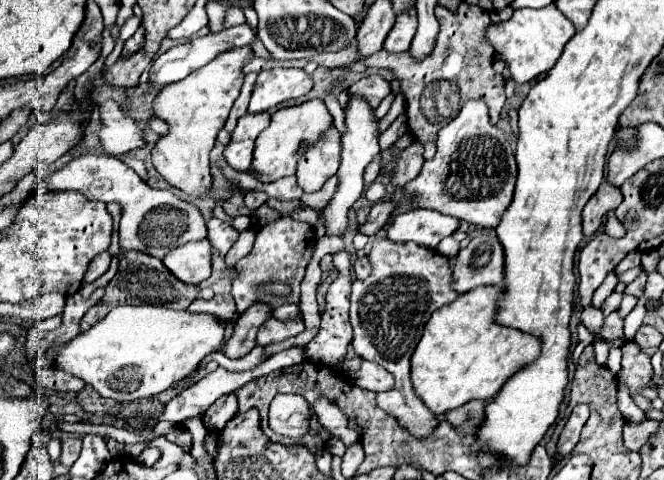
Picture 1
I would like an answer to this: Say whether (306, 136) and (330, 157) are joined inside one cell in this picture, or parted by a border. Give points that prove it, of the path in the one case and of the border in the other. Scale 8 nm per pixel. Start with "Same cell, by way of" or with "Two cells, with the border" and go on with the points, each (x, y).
Two cells, with the border (295, 176), (298, 160), (333, 125)

